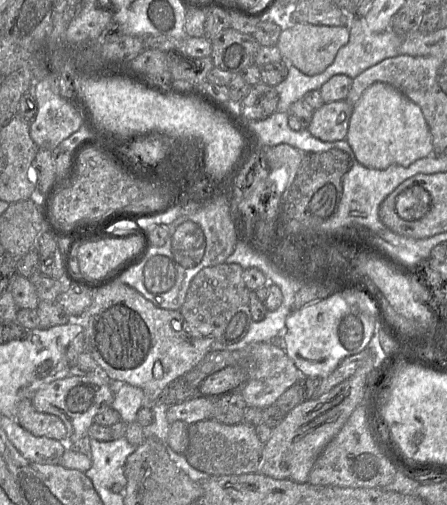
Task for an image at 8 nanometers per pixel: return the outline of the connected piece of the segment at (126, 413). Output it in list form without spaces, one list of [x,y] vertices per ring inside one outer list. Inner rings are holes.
[[[111,382],[114,393],[111,407],[120,415],[120,420],[126,424],[137,421],[138,411],[145,405],[145,393],[141,388],[122,383]]]

